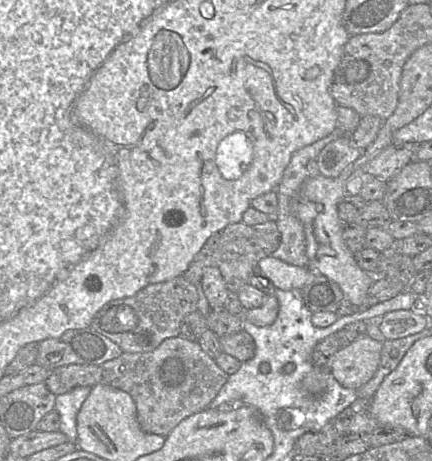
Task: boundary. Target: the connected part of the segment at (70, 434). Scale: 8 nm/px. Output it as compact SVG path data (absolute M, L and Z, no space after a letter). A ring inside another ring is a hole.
M89 386L77 387L65 394L56 396L54 410L60 416L59 431L65 434L70 442L77 441L77 414L88 397L91 388Z

